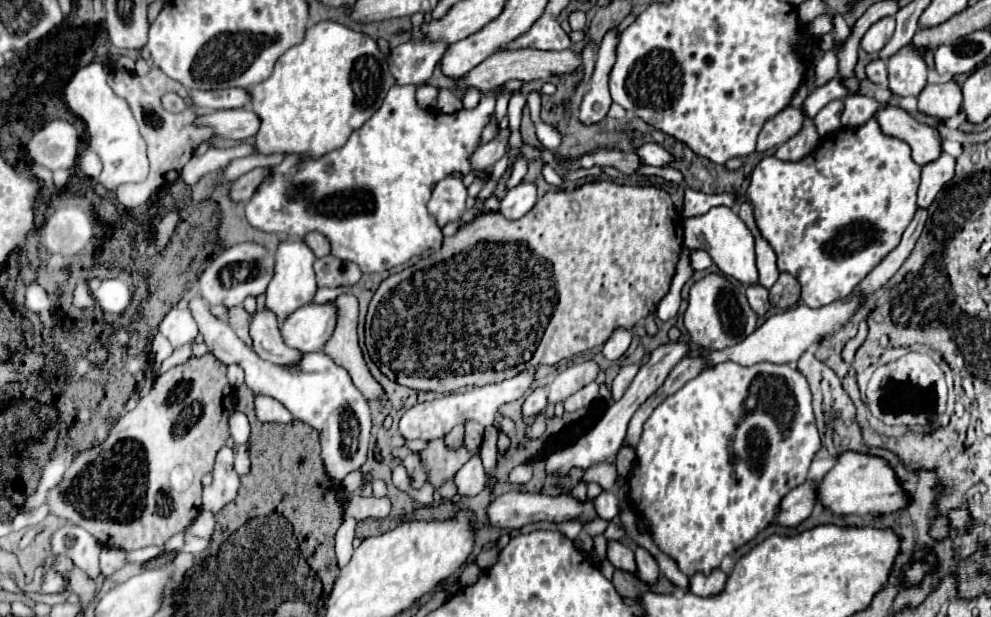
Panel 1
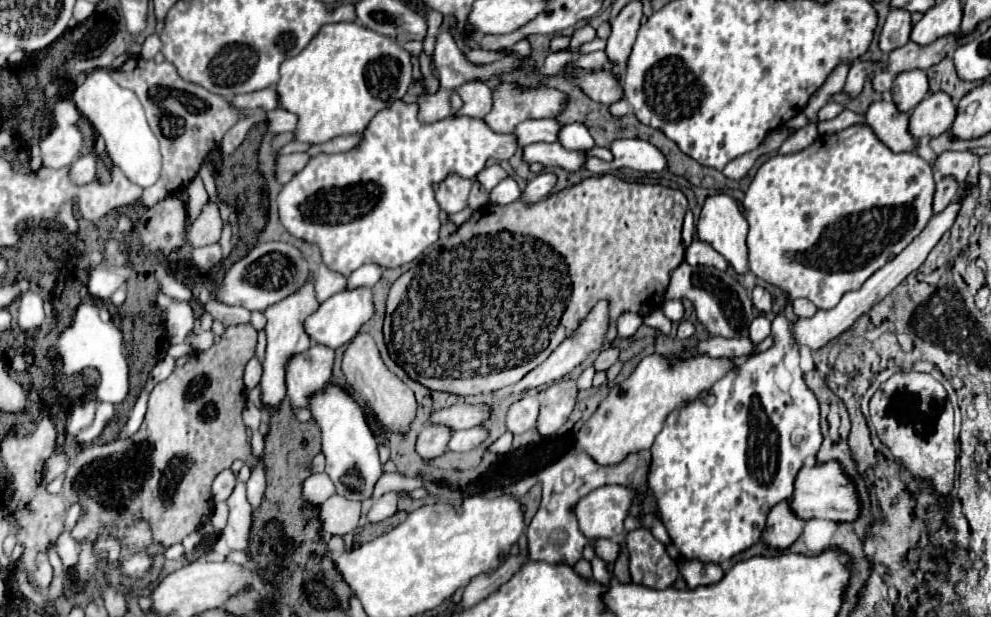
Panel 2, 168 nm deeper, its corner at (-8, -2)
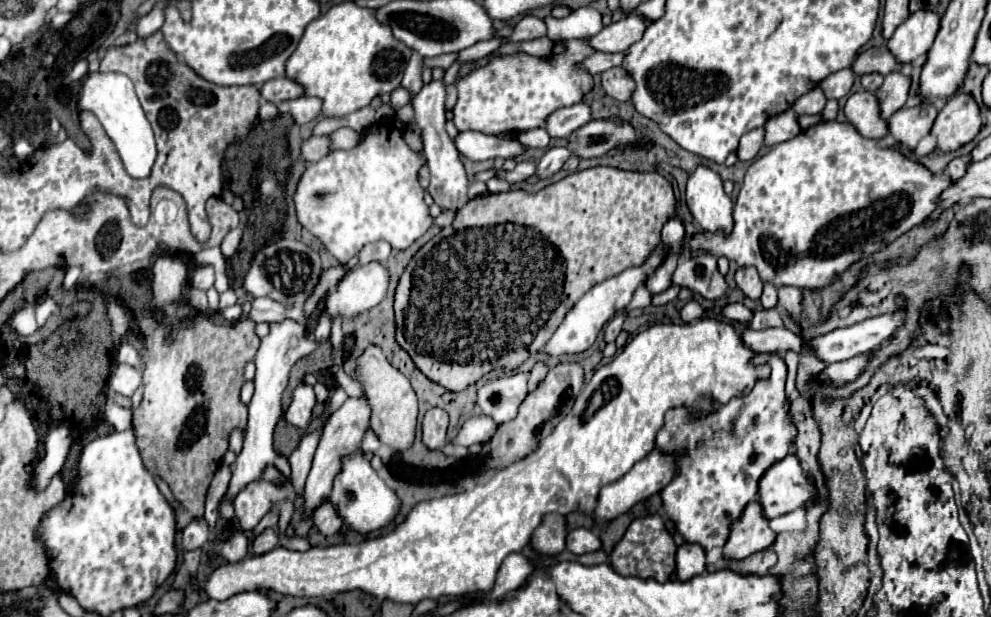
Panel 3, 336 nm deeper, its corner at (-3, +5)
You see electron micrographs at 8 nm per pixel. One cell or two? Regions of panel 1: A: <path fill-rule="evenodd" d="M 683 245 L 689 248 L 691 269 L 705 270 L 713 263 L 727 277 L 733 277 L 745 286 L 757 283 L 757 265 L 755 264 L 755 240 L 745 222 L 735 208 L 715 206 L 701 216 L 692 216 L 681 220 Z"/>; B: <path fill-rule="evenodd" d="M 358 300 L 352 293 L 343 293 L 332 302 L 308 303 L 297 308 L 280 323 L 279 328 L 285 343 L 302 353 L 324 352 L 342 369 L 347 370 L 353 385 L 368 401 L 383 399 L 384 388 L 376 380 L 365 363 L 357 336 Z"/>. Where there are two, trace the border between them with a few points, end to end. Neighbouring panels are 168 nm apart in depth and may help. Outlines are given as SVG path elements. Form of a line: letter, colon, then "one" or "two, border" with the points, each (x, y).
A: two, border (691, 250), (702, 249), (713, 262)
B: two, border (334, 301), (338, 308), (338, 316), (335, 329), (324, 344), (324, 351)

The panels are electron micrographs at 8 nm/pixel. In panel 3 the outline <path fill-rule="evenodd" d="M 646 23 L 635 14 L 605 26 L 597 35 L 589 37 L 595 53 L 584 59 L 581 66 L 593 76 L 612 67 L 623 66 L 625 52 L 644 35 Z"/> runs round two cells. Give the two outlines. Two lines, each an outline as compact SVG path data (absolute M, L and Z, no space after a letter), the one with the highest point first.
M635 14L605 26L597 35L589 37L590 46L601 53L625 53L644 35L646 23Z
M595 51L591 57L582 61L581 66L593 76L602 74L604 71L612 69L612 67L623 66L624 60L625 53L601 53Z

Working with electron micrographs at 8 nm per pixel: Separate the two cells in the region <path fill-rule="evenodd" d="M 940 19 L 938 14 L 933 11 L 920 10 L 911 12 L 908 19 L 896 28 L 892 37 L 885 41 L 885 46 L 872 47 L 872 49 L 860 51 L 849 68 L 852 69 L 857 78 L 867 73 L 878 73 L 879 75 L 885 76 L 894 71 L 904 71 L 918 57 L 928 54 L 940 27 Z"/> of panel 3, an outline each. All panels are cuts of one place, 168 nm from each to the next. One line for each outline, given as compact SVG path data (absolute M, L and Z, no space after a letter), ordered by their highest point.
M933 11L911 12L892 37L885 41L896 63L908 68L918 57L928 54L940 27L940 19Z
M886 46L872 47L866 51L860 51L849 67L857 78L867 73L888 75L894 71L904 71L905 67L896 63Z

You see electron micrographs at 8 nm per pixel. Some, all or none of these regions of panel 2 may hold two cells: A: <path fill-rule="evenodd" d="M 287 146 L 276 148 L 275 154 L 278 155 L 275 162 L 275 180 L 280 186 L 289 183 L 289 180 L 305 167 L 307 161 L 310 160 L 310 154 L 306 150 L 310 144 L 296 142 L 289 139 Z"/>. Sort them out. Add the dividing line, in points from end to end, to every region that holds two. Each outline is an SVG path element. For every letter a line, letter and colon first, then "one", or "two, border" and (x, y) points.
A: two, border (305, 152), (291, 153), (278, 155)

